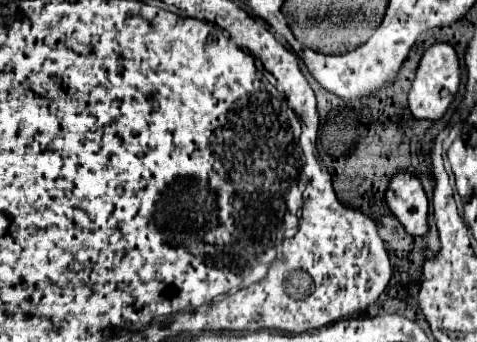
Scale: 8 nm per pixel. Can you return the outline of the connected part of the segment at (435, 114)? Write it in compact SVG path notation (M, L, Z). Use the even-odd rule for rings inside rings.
M445 42L433 44L419 62L419 68L417 68L417 74L413 80L413 88L409 92L409 110L413 112L415 118L441 120L457 94L459 82L461 82L461 68L459 68L459 58L457 58L455 48Z

